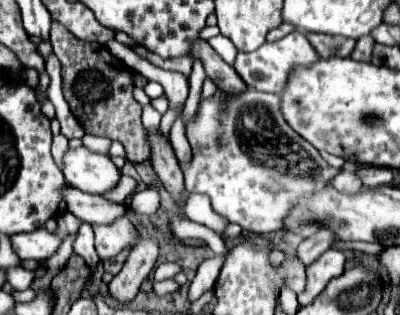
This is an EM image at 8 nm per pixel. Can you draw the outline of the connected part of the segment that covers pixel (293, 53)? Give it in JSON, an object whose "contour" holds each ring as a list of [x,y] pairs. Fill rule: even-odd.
{"contour":[[[292,31],[290,35],[274,41],[274,43],[264,43],[260,49],[256,51],[250,51],[250,53],[238,53],[236,55],[236,63],[234,63],[234,69],[238,71],[238,75],[244,79],[244,83],[248,87],[254,87],[258,91],[266,91],[266,93],[280,93],[286,85],[286,79],[288,79],[288,73],[292,71],[292,67],[296,65],[310,65],[318,59],[318,53],[314,51],[314,47],[310,45],[308,37],[298,33],[298,31]]]}

